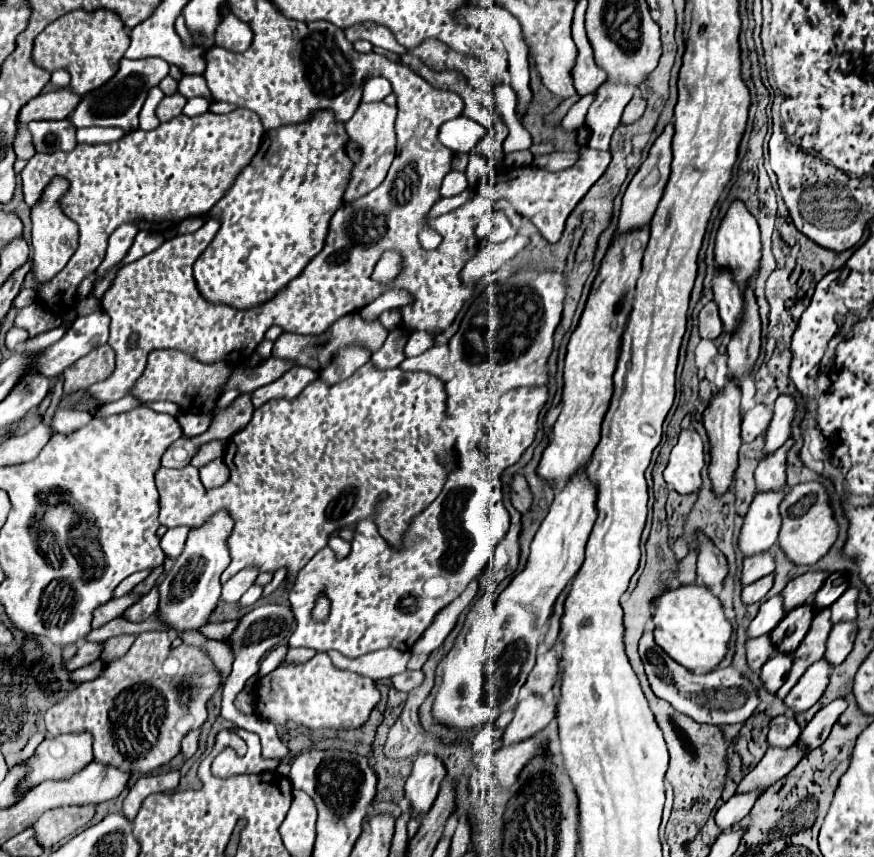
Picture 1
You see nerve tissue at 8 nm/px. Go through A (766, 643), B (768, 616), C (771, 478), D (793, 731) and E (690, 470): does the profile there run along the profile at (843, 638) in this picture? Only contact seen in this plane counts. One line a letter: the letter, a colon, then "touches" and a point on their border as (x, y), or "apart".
A: apart
B: apart
C: apart
D: apart
E: apart

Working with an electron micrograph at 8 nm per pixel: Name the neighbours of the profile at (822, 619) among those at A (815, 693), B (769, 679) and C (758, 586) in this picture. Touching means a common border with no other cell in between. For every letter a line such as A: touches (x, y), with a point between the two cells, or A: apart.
A: touches (801, 676)
B: touches (787, 673)
C: apart

